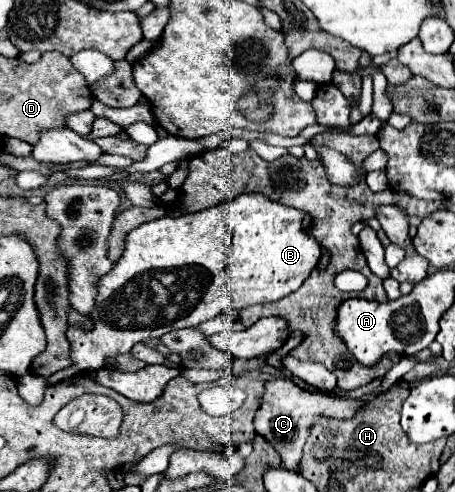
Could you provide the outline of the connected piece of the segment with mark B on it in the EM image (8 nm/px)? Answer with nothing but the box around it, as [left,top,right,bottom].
[47,193,321,385]

